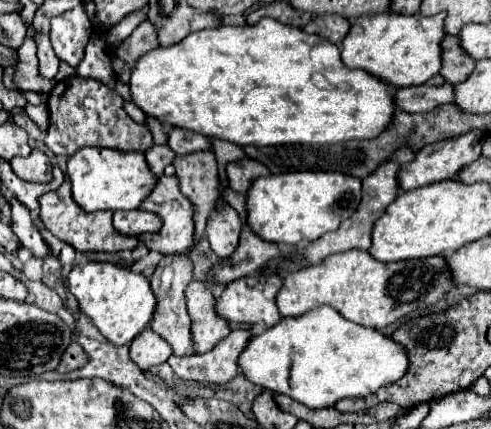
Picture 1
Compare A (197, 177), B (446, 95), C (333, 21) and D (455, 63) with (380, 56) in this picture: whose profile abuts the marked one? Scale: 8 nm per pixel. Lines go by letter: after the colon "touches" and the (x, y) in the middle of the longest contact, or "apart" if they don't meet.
A: apart
B: touches (408, 86)
C: touches (346, 34)
D: touches (440, 53)

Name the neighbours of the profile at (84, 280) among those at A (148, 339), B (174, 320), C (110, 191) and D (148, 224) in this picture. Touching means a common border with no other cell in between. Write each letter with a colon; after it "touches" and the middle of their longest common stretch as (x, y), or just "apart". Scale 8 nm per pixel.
A: touches (138, 334)
B: touches (154, 297)
C: apart
D: apart

